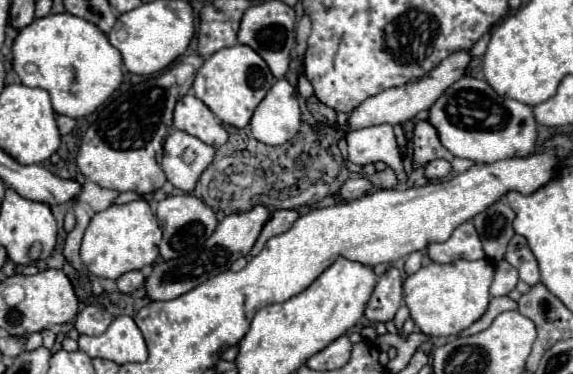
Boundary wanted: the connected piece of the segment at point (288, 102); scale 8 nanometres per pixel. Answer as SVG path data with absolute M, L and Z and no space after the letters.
M283 78L273 84L251 118L251 134L263 144L285 144L299 132L301 112L295 88Z

